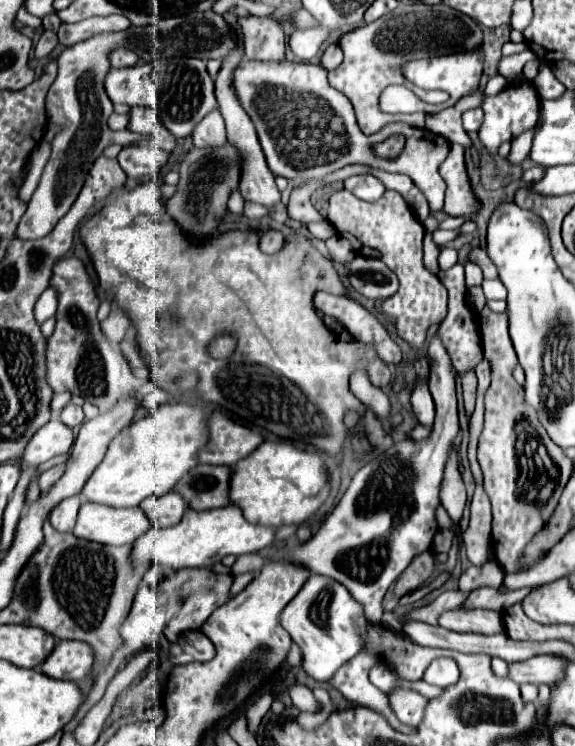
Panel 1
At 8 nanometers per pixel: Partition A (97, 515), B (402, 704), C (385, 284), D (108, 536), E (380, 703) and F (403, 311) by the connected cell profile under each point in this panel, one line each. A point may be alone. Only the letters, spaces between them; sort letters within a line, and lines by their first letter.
A D
B
C
E
F

